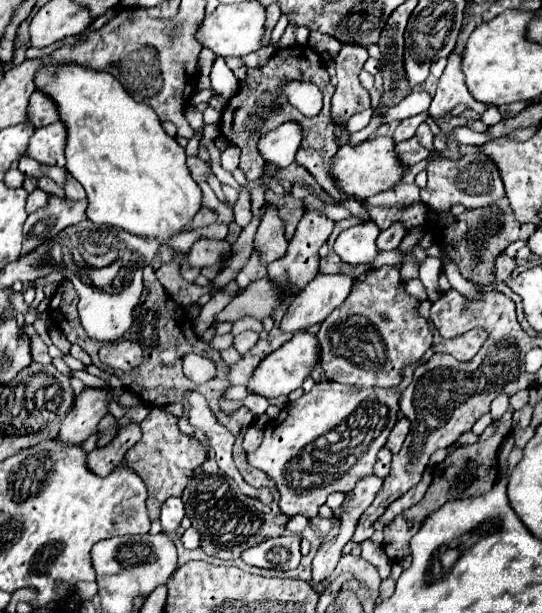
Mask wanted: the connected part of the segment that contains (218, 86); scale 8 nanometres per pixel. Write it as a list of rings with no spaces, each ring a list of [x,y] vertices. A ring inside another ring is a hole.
[[[216,57],[214,65],[212,65],[212,73],[210,73],[210,83],[212,91],[222,95],[224,99],[230,99],[236,91],[238,91],[238,79],[234,77],[234,73],[228,69],[228,65],[224,63],[222,57]]]

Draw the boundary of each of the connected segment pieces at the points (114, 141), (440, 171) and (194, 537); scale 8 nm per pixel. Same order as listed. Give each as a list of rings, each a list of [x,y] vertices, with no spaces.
[[[78,63],[42,65],[34,83],[38,91],[54,101],[60,121],[66,127],[66,171],[86,191],[86,217],[94,223],[120,227],[146,239],[152,237],[160,245],[182,233],[182,227],[202,207],[202,193],[186,169],[184,149],[176,143],[174,137],[166,135],[156,113],[152,113],[148,105],[134,101],[132,95],[110,73],[82,67]]]
[[[482,151],[468,153],[458,161],[434,157],[428,163],[426,171],[428,171],[428,185],[420,191],[420,197],[434,211],[448,213],[450,205],[456,205],[456,203],[460,203],[464,207],[484,207],[484,205],[492,205],[494,201],[498,201],[498,197],[506,195],[496,163]]]
[[[190,527],[184,531],[184,535],[182,535],[182,545],[184,545],[186,549],[196,549],[196,547],[200,547],[200,535],[198,535],[198,531],[196,531],[194,527]]]

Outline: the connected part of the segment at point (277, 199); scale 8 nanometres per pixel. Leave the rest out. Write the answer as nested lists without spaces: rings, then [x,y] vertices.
[[[268,191],[266,193],[266,205],[272,205],[272,207],[278,209],[278,215],[286,223],[286,239],[290,241],[300,217],[304,215],[304,203],[300,199],[294,199],[290,193],[276,195],[276,193]]]

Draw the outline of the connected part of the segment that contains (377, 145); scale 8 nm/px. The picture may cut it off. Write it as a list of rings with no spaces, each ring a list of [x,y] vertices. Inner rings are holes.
[[[372,137],[358,147],[344,145],[338,149],[334,157],[332,175],[338,181],[338,187],[346,195],[356,195],[358,199],[368,199],[372,195],[378,195],[382,191],[392,189],[408,171],[408,165],[404,165],[396,155],[396,143],[392,137]]]

